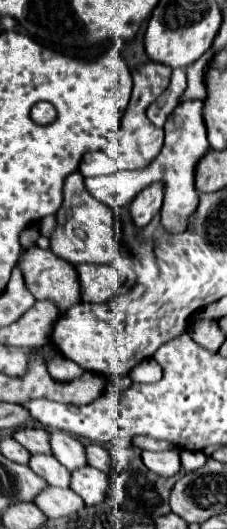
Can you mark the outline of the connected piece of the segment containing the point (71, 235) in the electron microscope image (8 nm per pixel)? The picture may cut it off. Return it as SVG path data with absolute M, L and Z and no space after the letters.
M79 172L67 176L63 186L63 204L57 210L55 218L57 218L57 226L51 232L49 242L53 254L57 254L59 258L71 264L81 264L81 262L111 264L119 254L125 254L123 246L115 238L115 218L111 208L101 204L87 192L83 184L83 176Z

